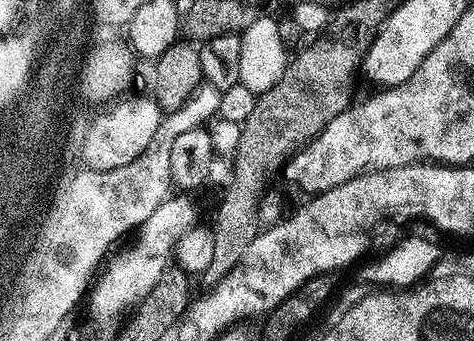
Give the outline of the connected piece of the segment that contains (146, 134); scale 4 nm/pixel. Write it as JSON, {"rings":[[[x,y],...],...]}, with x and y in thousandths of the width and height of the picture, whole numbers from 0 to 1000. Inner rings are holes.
{"rings":[[[293,276],[287,287],[253,284],[249,296],[232,314],[228,337],[219,349],[211,390],[194,399],[190,411],[179,411],[175,425],[173,472],[196,499],[236,499],[238,493],[255,493],[264,481],[272,481],[281,469],[295,463],[302,449],[316,440],[327,405],[335,393],[335,367],[344,358],[348,326],[325,284],[308,287],[306,279]]]}

